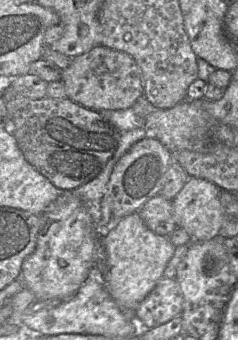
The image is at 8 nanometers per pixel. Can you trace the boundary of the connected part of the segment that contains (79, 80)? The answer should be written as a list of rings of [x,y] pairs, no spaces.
[[[97,46],[72,58],[60,79],[68,99],[95,111],[124,110],[133,106],[144,94],[143,76],[135,60],[123,51]]]

